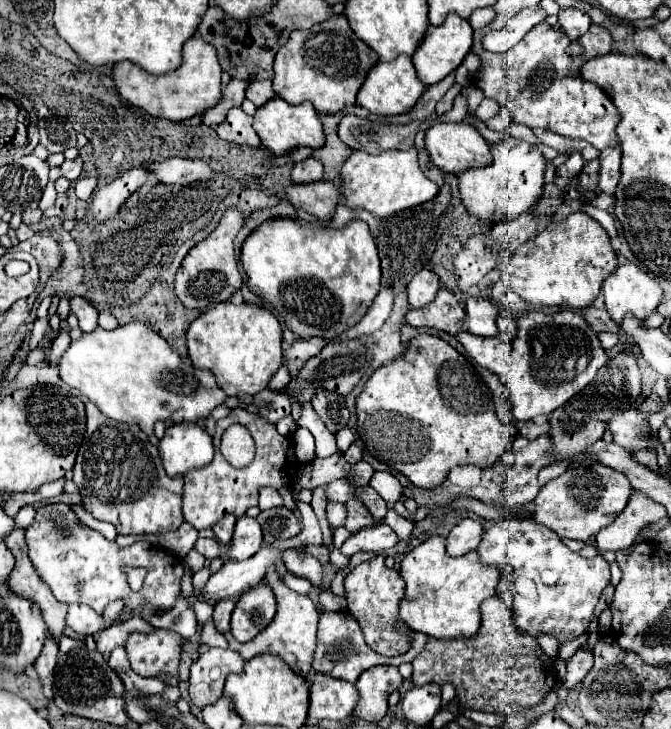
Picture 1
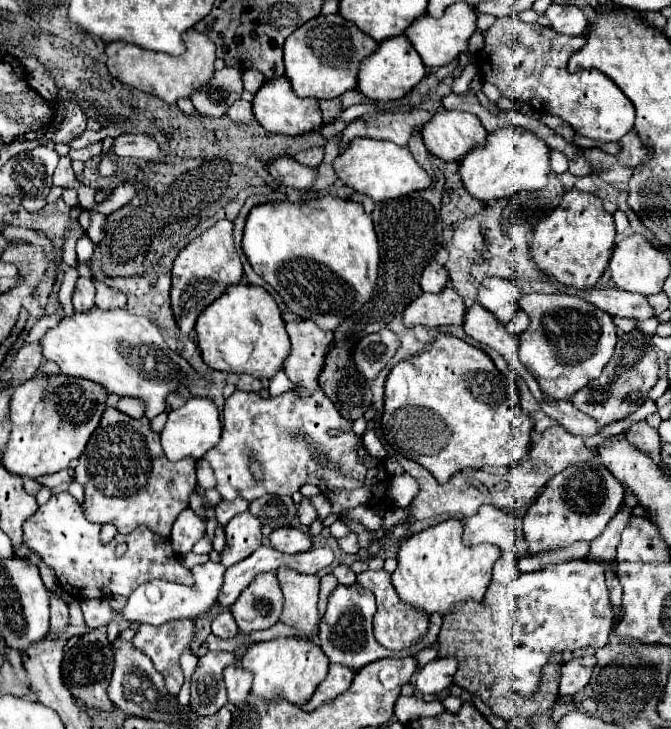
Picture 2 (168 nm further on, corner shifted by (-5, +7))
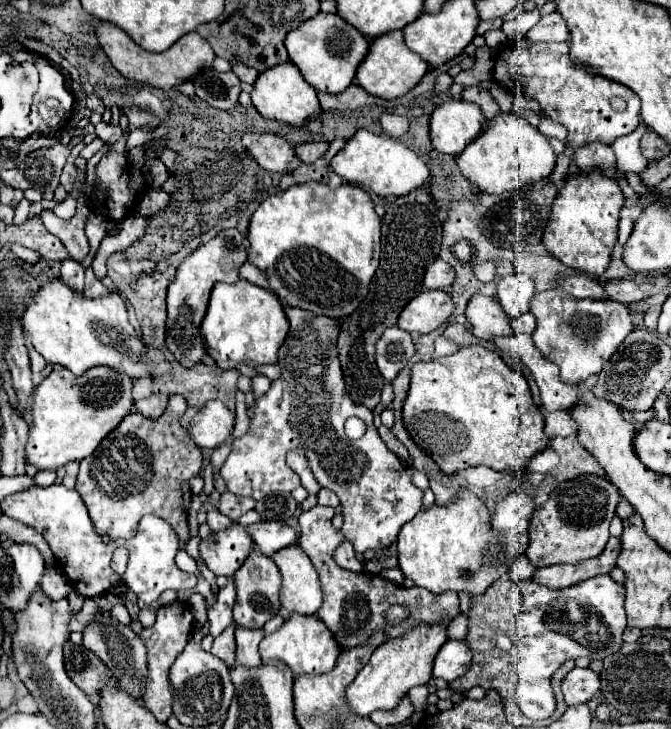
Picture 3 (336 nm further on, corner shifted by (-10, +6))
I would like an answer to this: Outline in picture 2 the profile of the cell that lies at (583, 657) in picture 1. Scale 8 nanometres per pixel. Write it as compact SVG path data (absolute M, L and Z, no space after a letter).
M582 656L572 658L562 666L562 678L560 678L560 694L576 694L590 682L590 674L596 666L596 656Z

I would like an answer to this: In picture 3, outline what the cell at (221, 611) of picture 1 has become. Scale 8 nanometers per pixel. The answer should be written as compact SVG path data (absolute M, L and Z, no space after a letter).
M235 625L227 627L219 637L215 637L215 643L211 647L211 653L215 657L219 657L221 661L225 661L227 667L233 667L233 663L235 663L235 635L233 635L233 631L235 631Z

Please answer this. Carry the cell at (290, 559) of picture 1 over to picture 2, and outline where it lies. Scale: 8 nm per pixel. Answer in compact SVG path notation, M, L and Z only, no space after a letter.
M278 528L272 532L270 546L284 554L298 554L298 552L308 552L312 550L312 540L308 534L296 530L296 528Z

